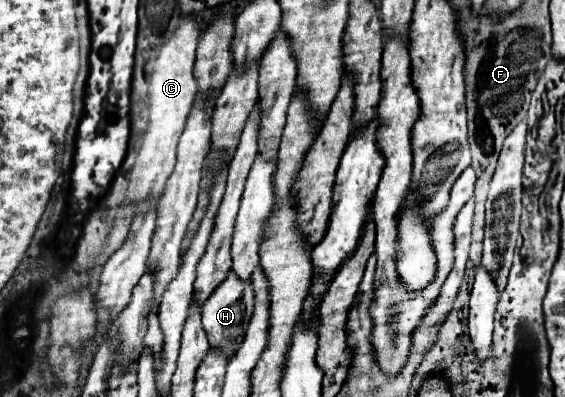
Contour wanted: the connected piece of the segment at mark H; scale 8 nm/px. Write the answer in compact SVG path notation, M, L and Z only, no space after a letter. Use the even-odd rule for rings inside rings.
M229 273L229 277L215 289L215 293L201 307L203 329L209 337L211 349L217 349L217 351L225 353L227 359L231 359L233 353L237 353L237 347L241 347L241 341L245 337L245 329L247 329L247 323L251 319L251 313L253 313L251 281L237 281L237 277L233 277L233 273Z

